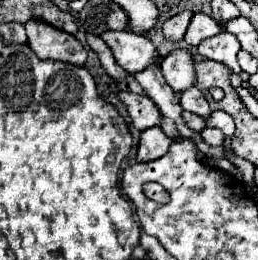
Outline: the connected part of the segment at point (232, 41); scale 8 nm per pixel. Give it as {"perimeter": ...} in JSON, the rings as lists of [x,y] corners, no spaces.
{"perimeter":[[[225,30],[219,32],[217,36],[201,42],[201,46],[197,48],[197,52],[203,58],[221,62],[221,64],[225,64],[229,70],[233,70],[238,75],[242,72],[239,64],[237,64],[237,52],[239,50],[241,50],[239,40],[231,32],[225,32]]]}

